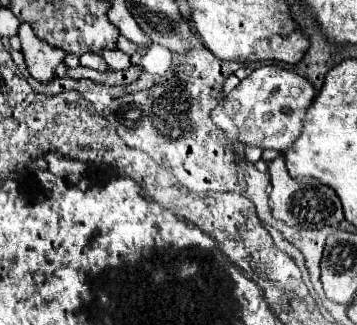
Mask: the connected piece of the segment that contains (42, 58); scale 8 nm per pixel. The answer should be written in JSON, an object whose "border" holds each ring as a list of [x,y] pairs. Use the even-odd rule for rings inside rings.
{"border":[[[26,22],[20,24],[18,36],[22,42],[22,54],[24,54],[28,72],[40,82],[54,78],[54,70],[62,62],[64,50],[56,50],[48,42],[42,42]]]}

